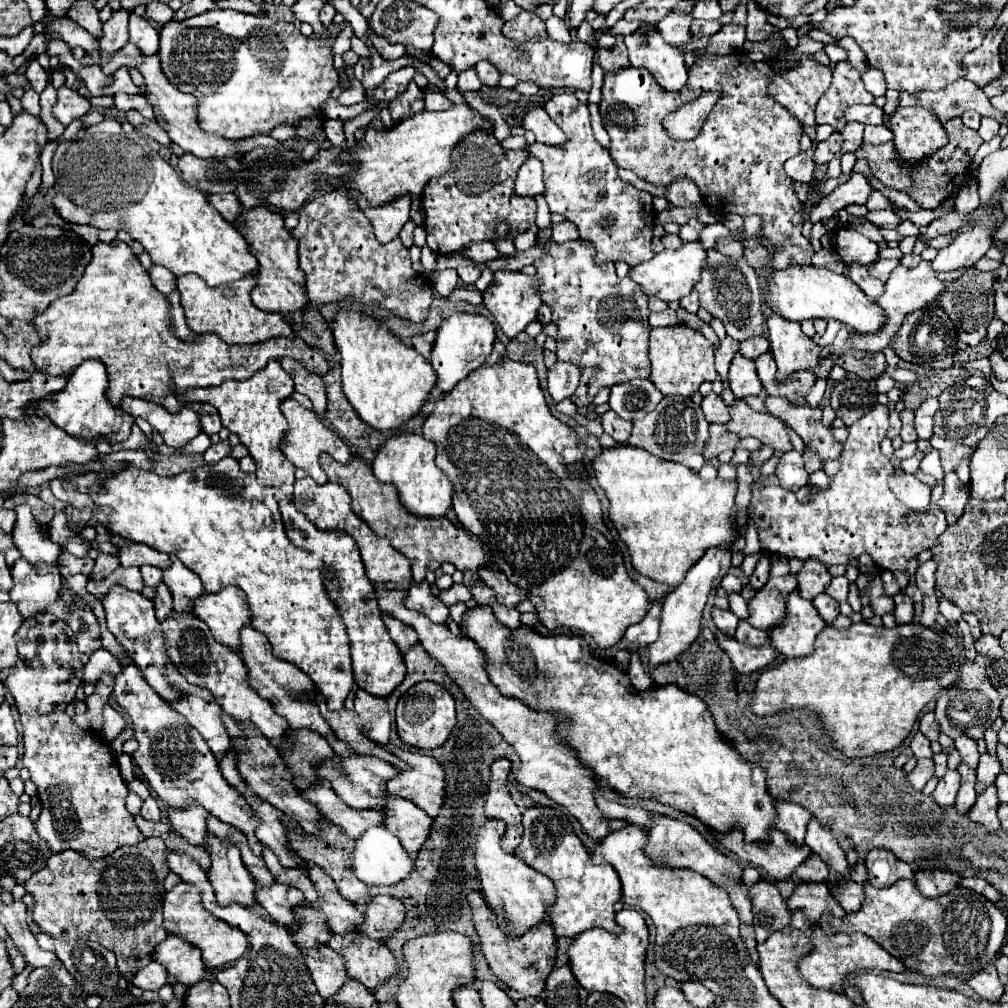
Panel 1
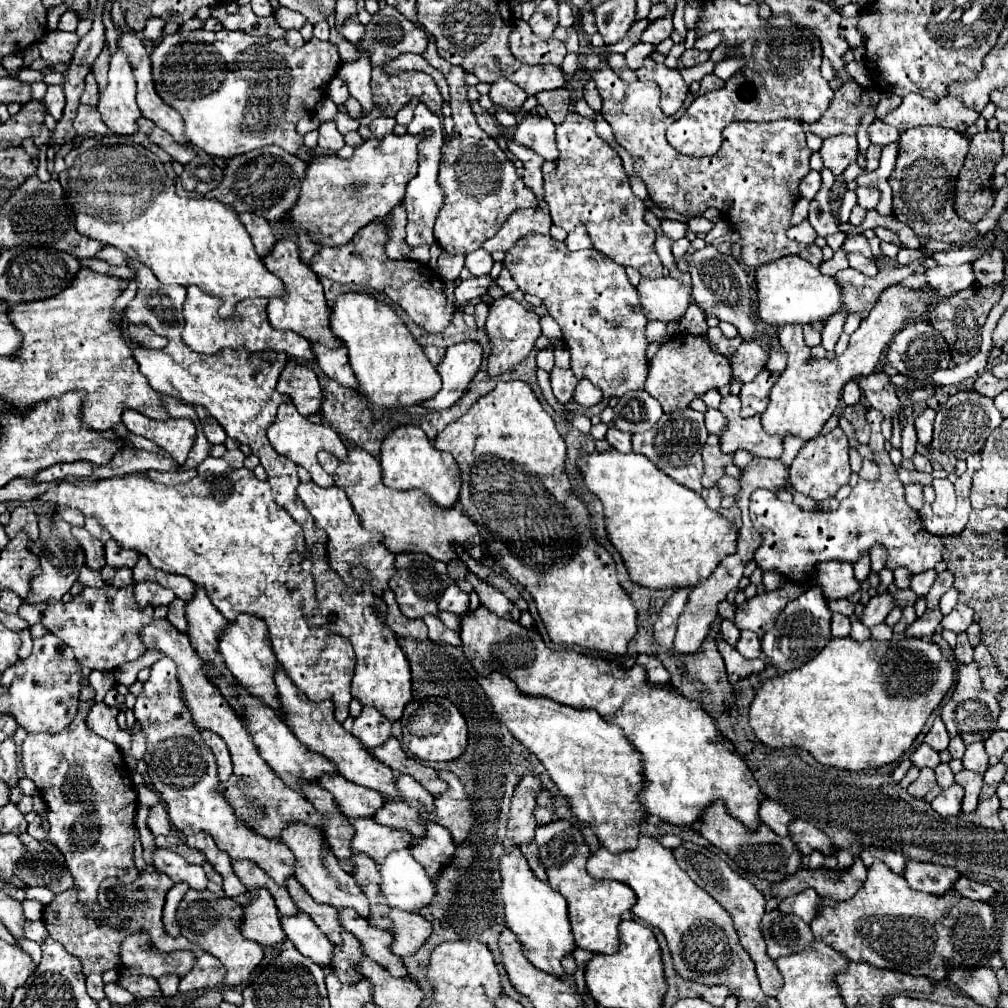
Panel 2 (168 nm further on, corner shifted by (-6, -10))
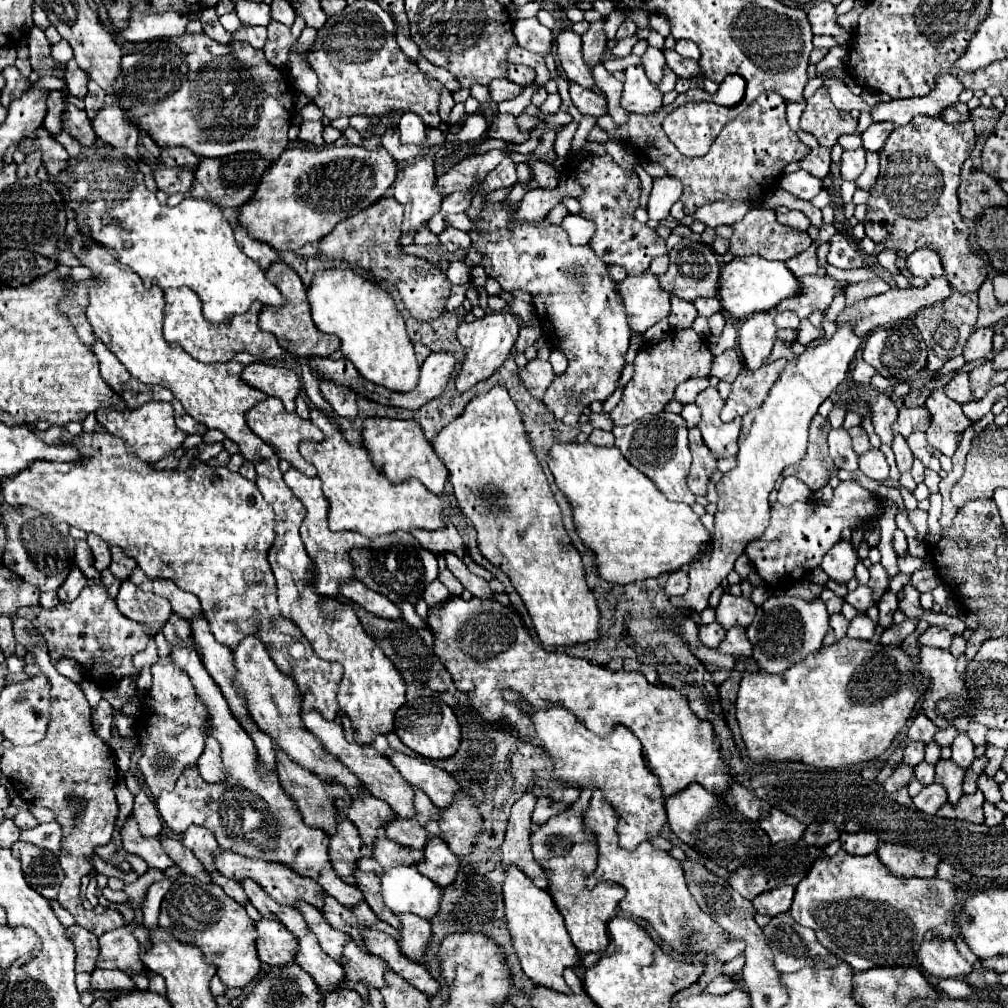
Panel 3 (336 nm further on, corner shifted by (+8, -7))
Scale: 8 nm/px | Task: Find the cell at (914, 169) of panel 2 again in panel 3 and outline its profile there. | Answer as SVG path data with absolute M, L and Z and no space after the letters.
M917 115L909 125L895 127L891 137L885 141L881 155L881 173L877 177L877 183L871 187L871 199L867 201L867 215L865 215L865 231L867 237L873 239L877 245L883 245L885 249L893 249L897 257L907 259L917 249L933 249L941 257L941 265L945 269L945 277L953 291L959 293L975 293L983 281L987 279L987 261L975 253L971 253L969 245L969 227L959 215L959 173L965 163L965 159L971 155L975 145L975 129L973 121L961 121L961 123L945 123L937 117Z

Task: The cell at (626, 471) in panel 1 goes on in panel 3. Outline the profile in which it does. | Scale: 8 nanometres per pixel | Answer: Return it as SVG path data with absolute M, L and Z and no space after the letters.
M555 443L549 453L547 453L547 465L555 477L555 485L559 487L559 491L567 497L569 505L571 505L571 511L573 511L573 523L575 523L575 529L583 541L583 545L595 555L595 563L597 563L597 573L599 577L603 577L603 581L609 581L609 583L633 583L633 581L641 581L641 579L649 579L649 577L659 577L661 573L671 573L671 571L677 571L685 565L689 565L693 559L699 559L701 555L709 553L709 531L703 527L703 523L699 521L699 517L691 511L689 505L685 503L671 503L663 497L663 493L653 485L649 483L649 479L639 473L631 463L625 461L625 457L619 453L617 447L595 447L593 443Z

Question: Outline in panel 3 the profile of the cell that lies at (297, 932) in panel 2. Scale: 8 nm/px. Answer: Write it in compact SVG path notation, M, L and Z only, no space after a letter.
M307 933L299 939L299 953L295 957L295 963L313 977L321 991L329 993L335 989L345 989L343 967L321 949L313 933Z

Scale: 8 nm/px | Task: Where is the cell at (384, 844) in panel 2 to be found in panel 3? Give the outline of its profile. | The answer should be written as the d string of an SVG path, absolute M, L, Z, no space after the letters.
M379 837L373 847L373 857L365 857L365 859L357 861L357 865L361 871L373 871L373 873L381 875L383 871L387 871L395 865L409 865L411 867L411 865L421 863L423 859L425 859L423 851L405 849L387 837Z

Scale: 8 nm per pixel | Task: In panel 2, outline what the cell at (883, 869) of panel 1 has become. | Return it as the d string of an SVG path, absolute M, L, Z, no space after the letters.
M869 848L867 852L861 852L861 860L863 860L863 864L865 864L867 868L873 864L873 860L881 860L881 862L885 862L885 864L889 866L891 872L895 872L895 874L899 874L899 876L905 874L905 864L907 864L907 860L905 860L905 856L901 856L901 854L895 852L895 850Z

